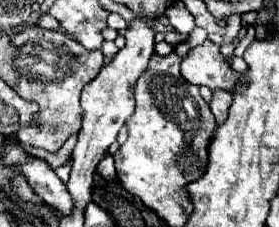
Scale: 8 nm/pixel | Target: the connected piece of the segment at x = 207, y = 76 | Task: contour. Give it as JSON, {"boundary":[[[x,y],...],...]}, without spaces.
{"boundary":[[[209,39],[191,49],[181,63],[181,75],[193,85],[207,85],[209,89],[231,89],[239,79],[239,73],[231,69],[227,59],[221,55],[219,45]]]}

